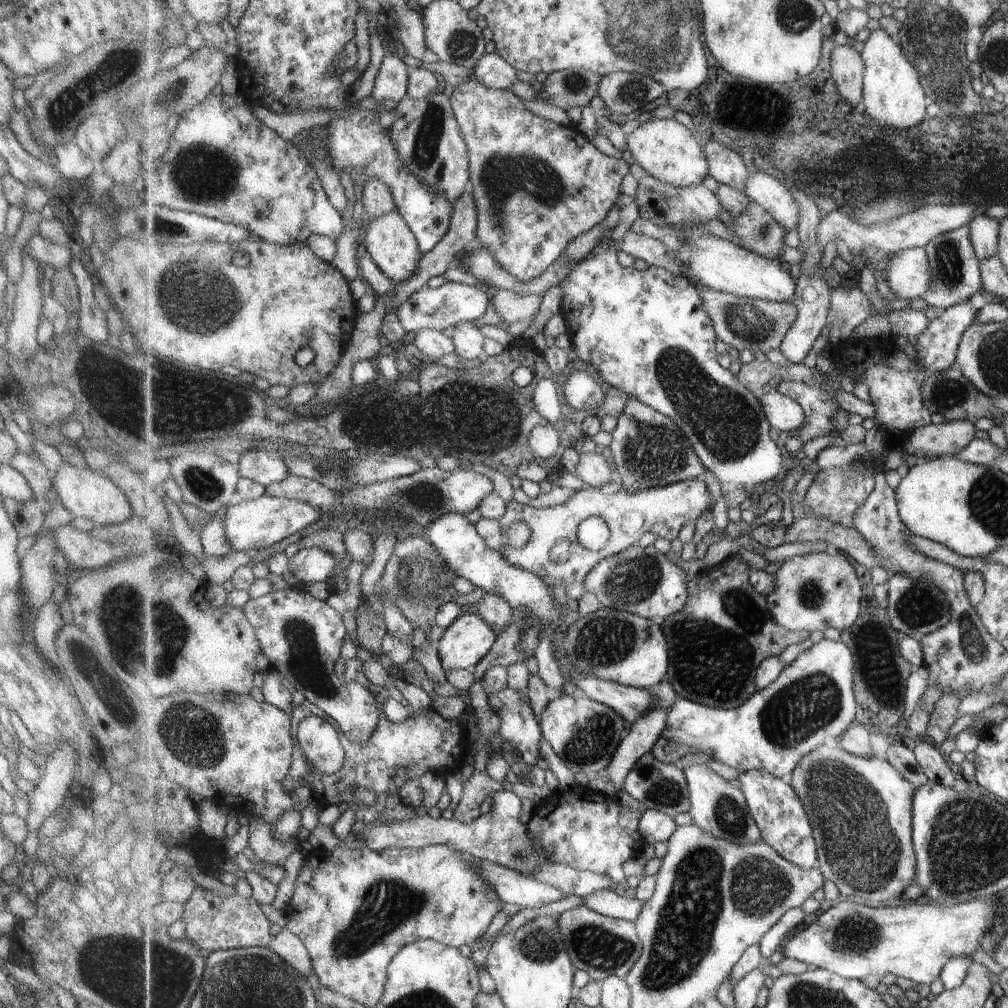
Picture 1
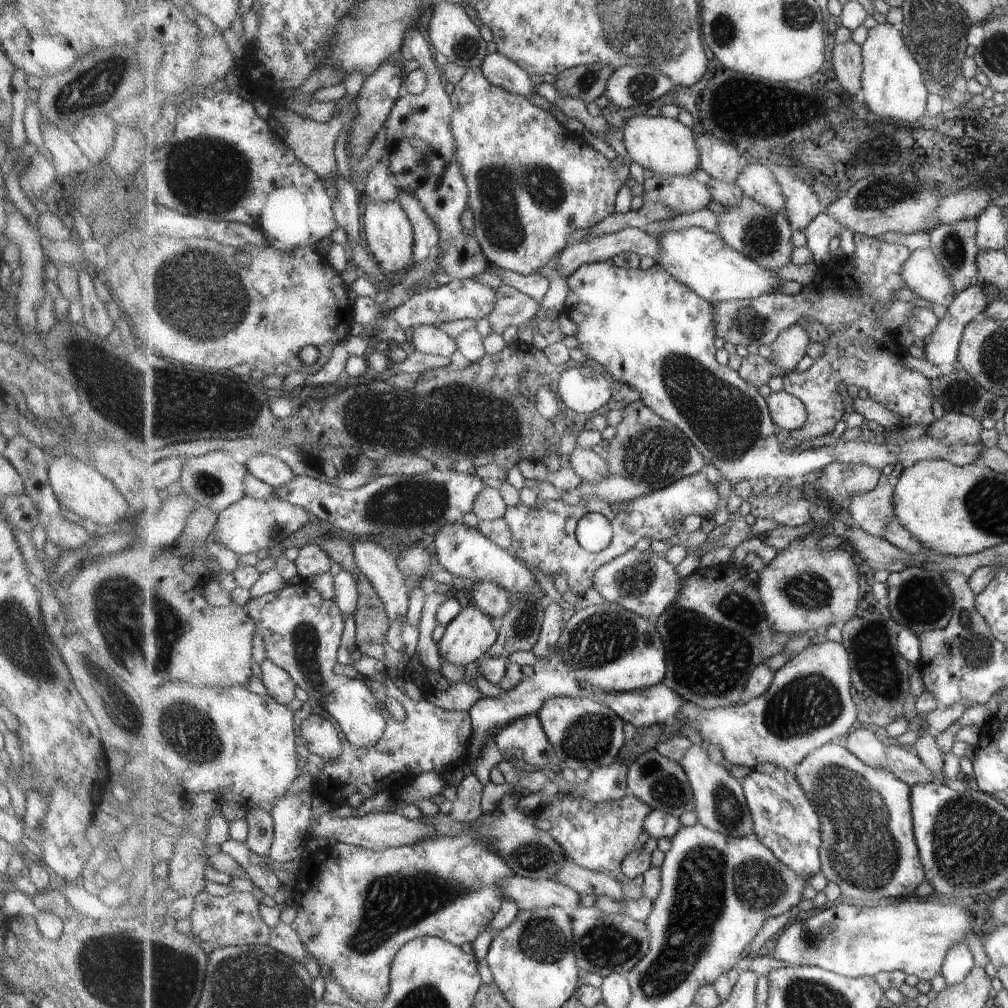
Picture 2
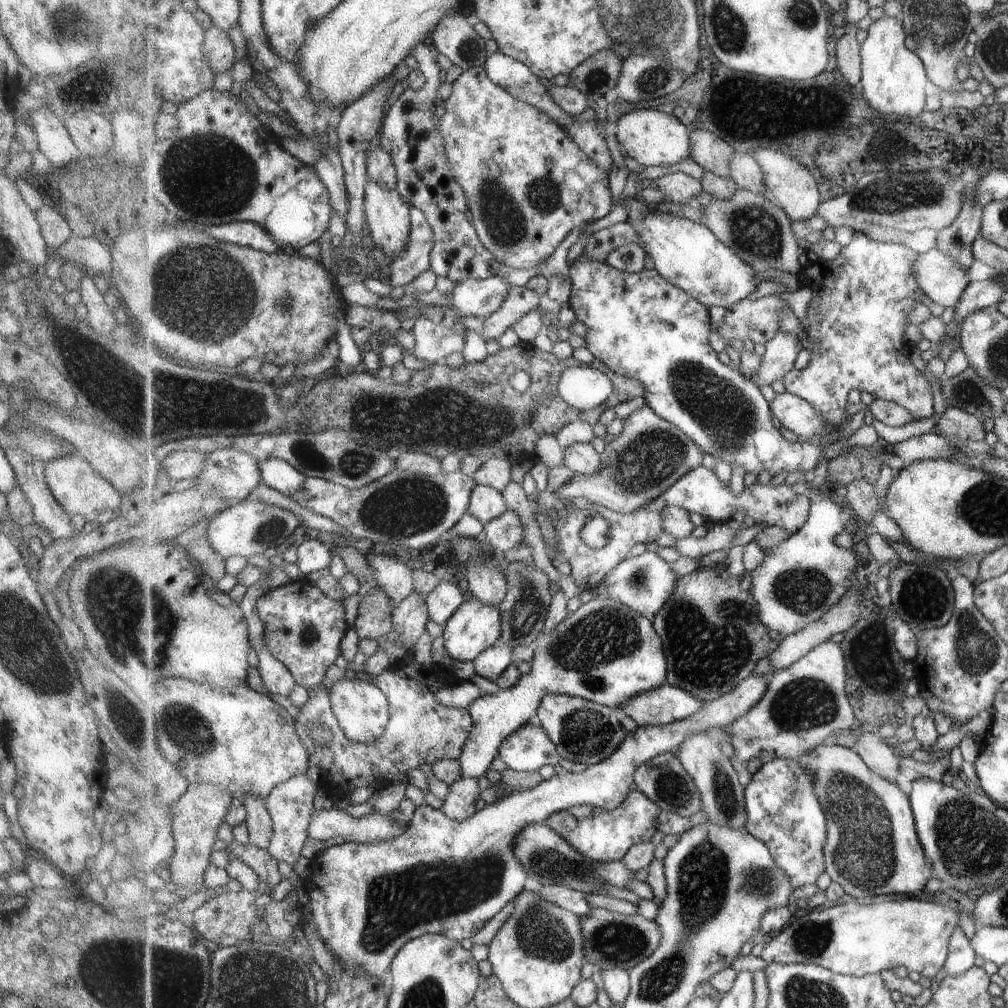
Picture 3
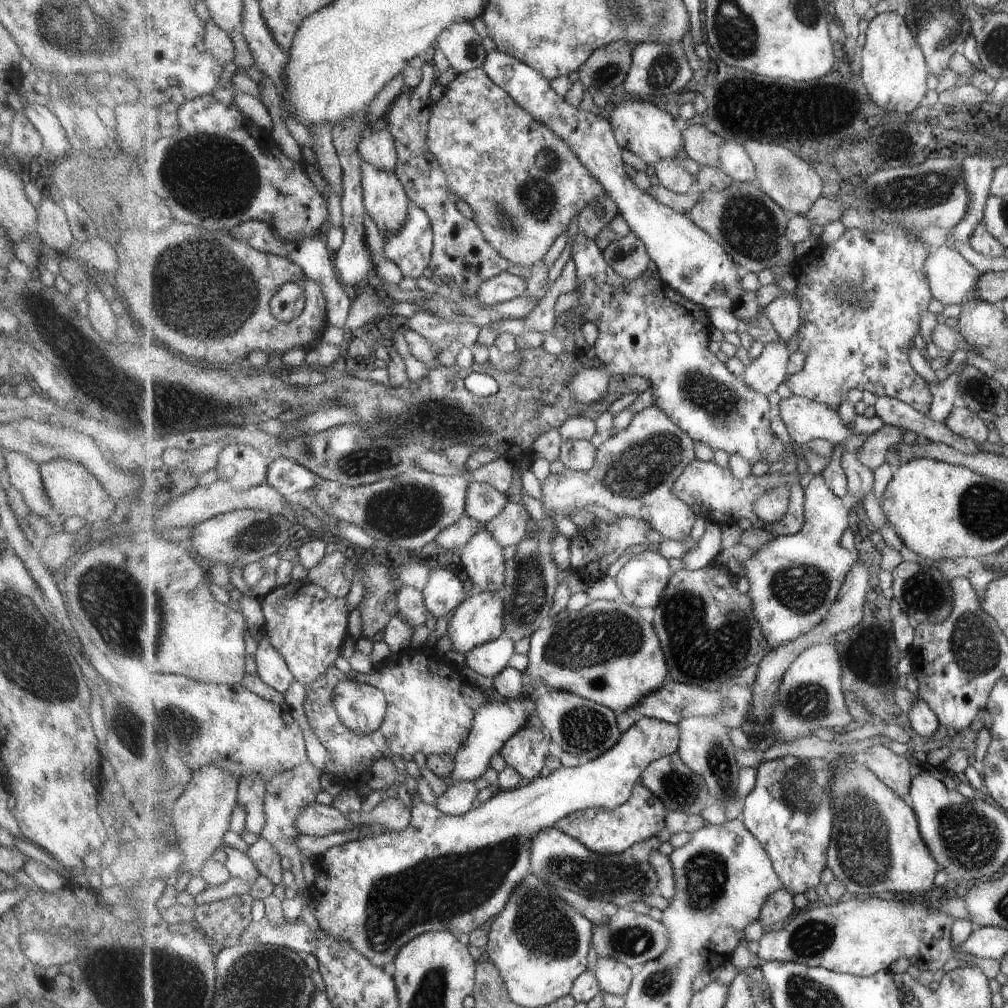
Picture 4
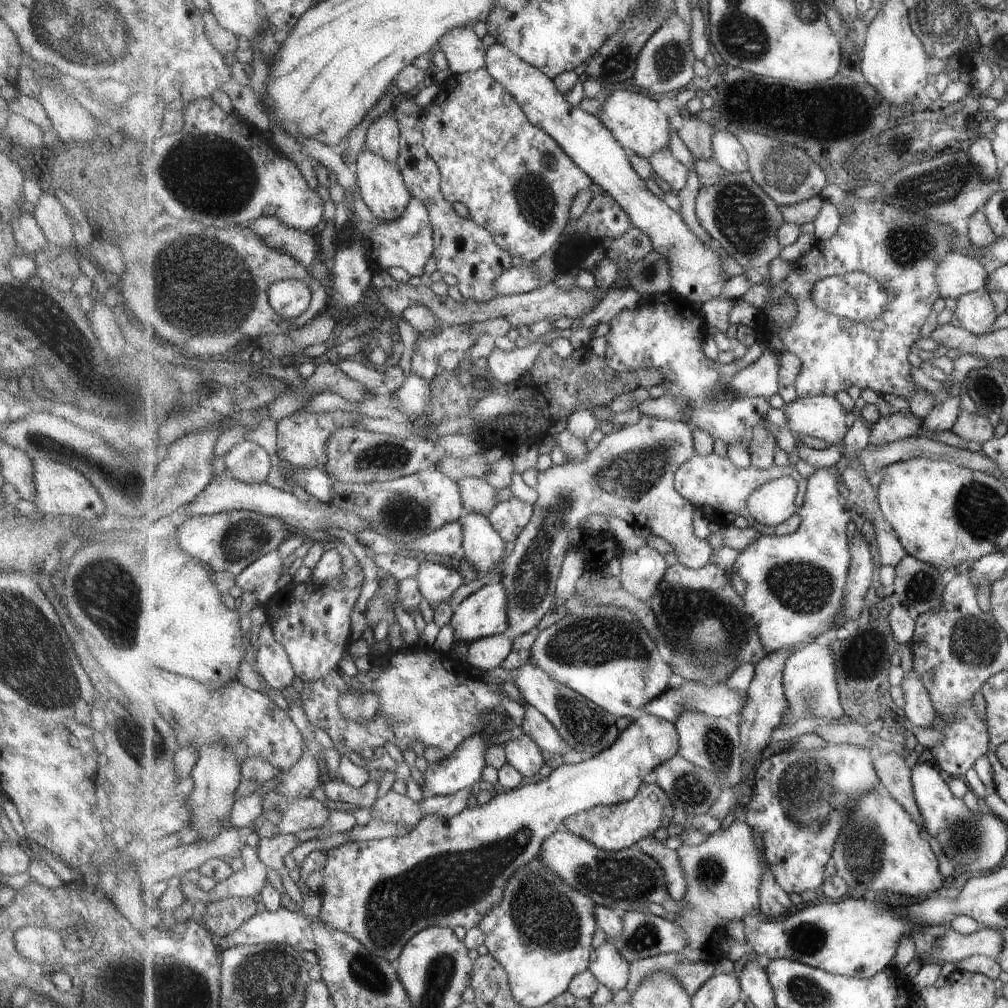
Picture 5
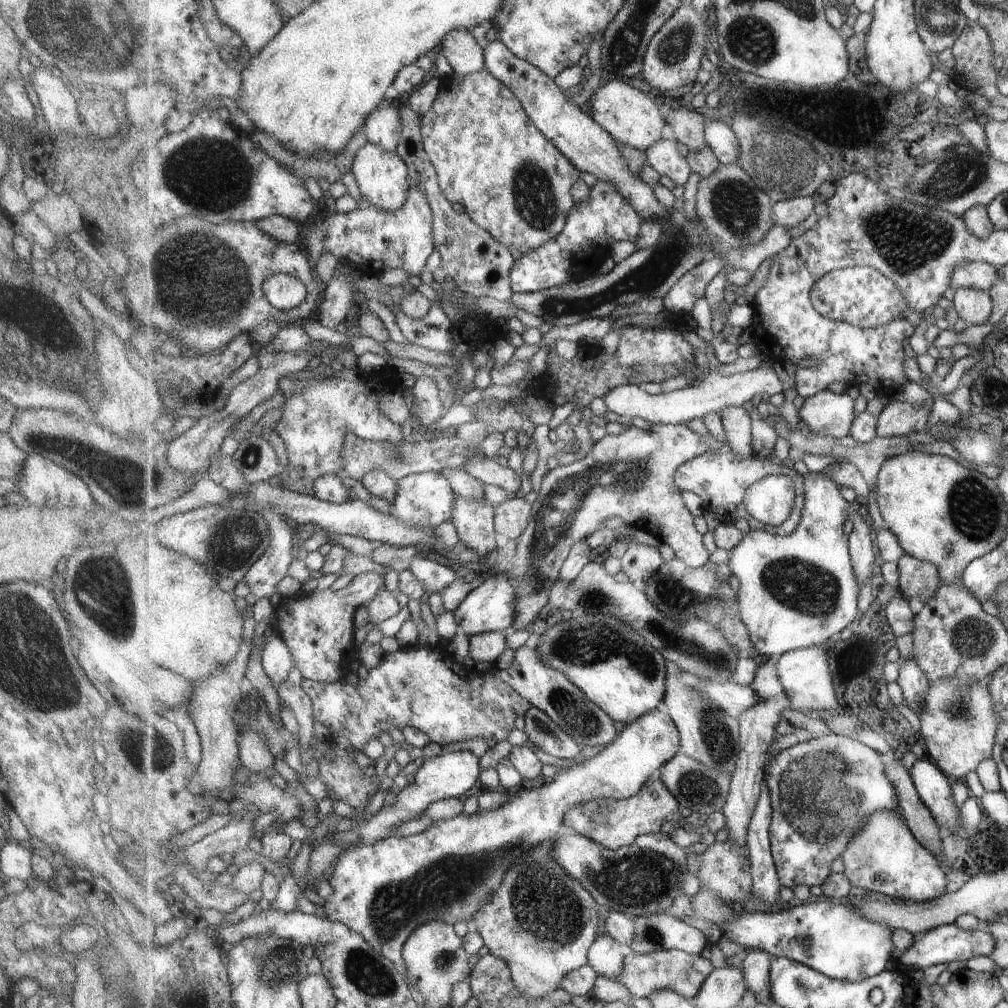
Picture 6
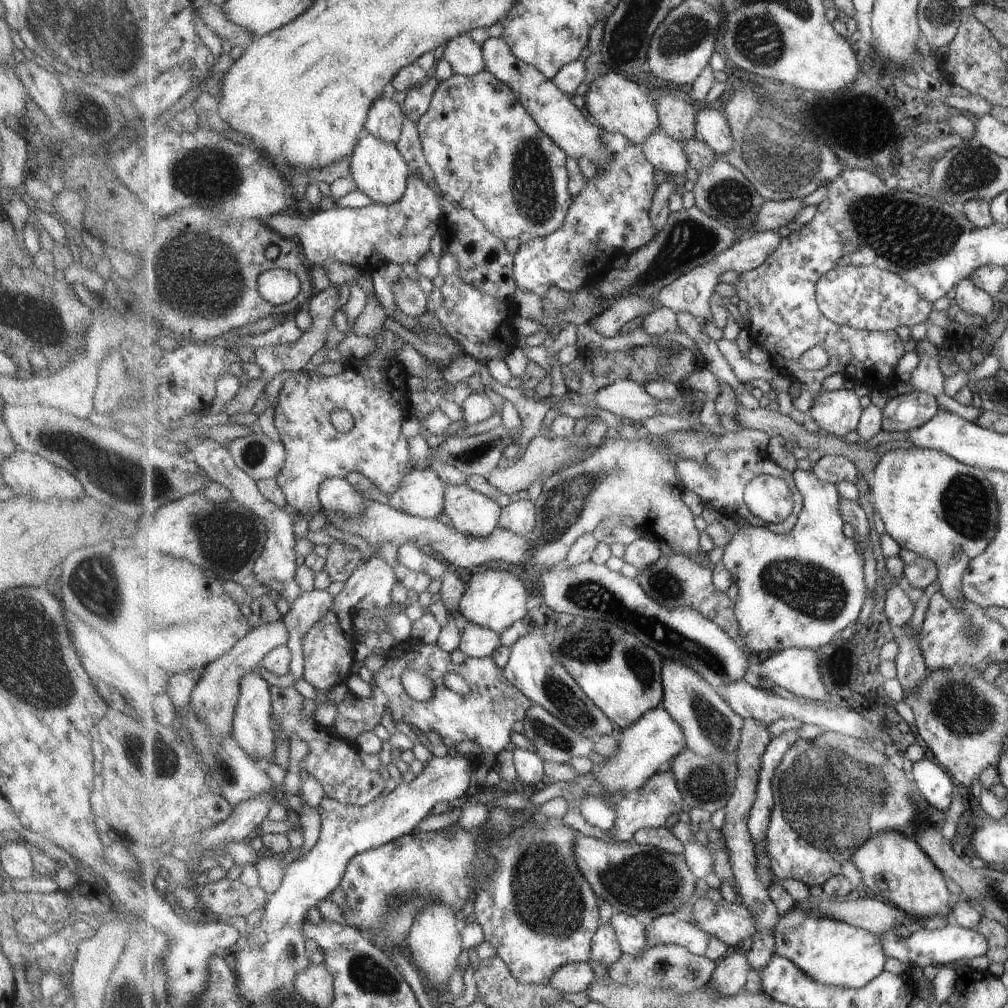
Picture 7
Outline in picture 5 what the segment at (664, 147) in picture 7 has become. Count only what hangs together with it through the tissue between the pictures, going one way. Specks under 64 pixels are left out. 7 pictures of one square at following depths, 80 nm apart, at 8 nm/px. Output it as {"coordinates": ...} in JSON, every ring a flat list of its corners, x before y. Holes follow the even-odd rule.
{"coordinates":[[661,149,655,152,649,162,652,165,653,172,668,183,676,193,687,186,689,168,685,164,681,164,679,160,676,160,670,149]]}

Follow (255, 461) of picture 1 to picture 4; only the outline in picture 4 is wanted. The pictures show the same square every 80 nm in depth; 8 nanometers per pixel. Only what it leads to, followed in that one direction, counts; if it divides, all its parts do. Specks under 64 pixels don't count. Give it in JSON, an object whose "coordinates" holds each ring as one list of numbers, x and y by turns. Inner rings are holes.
{"coordinates":[[285,457,272,461,268,470,267,482,287,498,293,498,302,491,308,491,321,481,326,480]]}

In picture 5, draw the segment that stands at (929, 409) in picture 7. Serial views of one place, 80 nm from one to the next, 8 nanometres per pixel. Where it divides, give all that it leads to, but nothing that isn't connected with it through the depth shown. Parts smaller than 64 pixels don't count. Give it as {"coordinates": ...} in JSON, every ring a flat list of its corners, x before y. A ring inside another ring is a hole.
{"coordinates":[[895,413,890,417,880,417,872,428,870,444,877,445,878,447,885,447,886,444,915,436,920,434,919,432,921,432,923,424,924,419,913,415,913,413]]}

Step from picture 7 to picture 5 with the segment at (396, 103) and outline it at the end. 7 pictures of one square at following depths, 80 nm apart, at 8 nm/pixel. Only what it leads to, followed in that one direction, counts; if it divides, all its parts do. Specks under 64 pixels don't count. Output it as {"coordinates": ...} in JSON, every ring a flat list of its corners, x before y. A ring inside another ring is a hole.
{"coordinates":[[392,110,388,116,373,121,366,132,363,151,385,157,385,160,396,161,400,153,400,126]]}

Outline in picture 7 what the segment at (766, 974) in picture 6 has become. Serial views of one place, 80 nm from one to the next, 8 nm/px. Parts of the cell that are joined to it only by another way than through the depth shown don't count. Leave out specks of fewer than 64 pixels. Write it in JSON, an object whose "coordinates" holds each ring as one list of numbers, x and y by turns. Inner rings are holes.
{"coordinates":[[747,719,744,722,744,730,740,738,738,748,738,777,734,786,733,794,725,806,726,821,721,830,725,838,725,848,732,857,733,872,735,876,734,883,735,892,739,900,745,906,752,910,758,922,758,934,753,938,748,946,748,961,751,968,759,976,762,968,765,968,773,958,776,947,776,926,781,916,777,906,773,904,773,900,769,897,767,887,762,884,758,877,756,869,756,848,755,843,748,827,748,818,751,809,754,807,757,795,758,784,760,781,760,772,763,764,763,755,767,752,769,744,773,740,769,724,759,719]]}

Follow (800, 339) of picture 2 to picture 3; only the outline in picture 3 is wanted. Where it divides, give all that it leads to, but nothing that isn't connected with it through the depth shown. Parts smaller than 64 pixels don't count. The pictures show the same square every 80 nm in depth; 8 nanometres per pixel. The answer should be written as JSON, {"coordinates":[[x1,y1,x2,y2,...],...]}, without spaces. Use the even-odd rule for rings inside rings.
{"coordinates":[[781,331,765,344,762,367,758,376,753,378,755,384,759,386,773,384,775,380,783,380,786,374,795,369,797,359,803,350,801,338,798,334]]}

